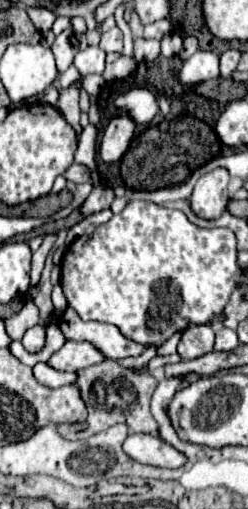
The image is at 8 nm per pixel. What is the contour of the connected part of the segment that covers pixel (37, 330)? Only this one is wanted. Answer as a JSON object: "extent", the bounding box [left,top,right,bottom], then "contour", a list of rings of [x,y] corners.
{"extent":[21,323,45,351],"contour":[[[41,323],[29,327],[29,329],[25,331],[21,343],[23,343],[23,347],[25,347],[27,351],[39,351],[39,349],[43,347],[43,343],[45,343],[45,327],[43,327]]]}

